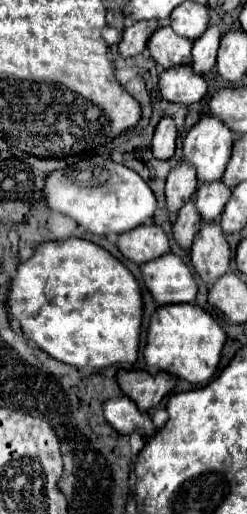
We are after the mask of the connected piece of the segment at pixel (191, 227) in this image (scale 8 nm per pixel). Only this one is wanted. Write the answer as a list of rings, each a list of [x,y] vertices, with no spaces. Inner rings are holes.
[[[194,197],[178,211],[178,219],[174,223],[174,239],[180,247],[190,249],[194,235],[200,231],[200,227],[204,225],[202,215],[198,213],[196,205],[194,205]]]

